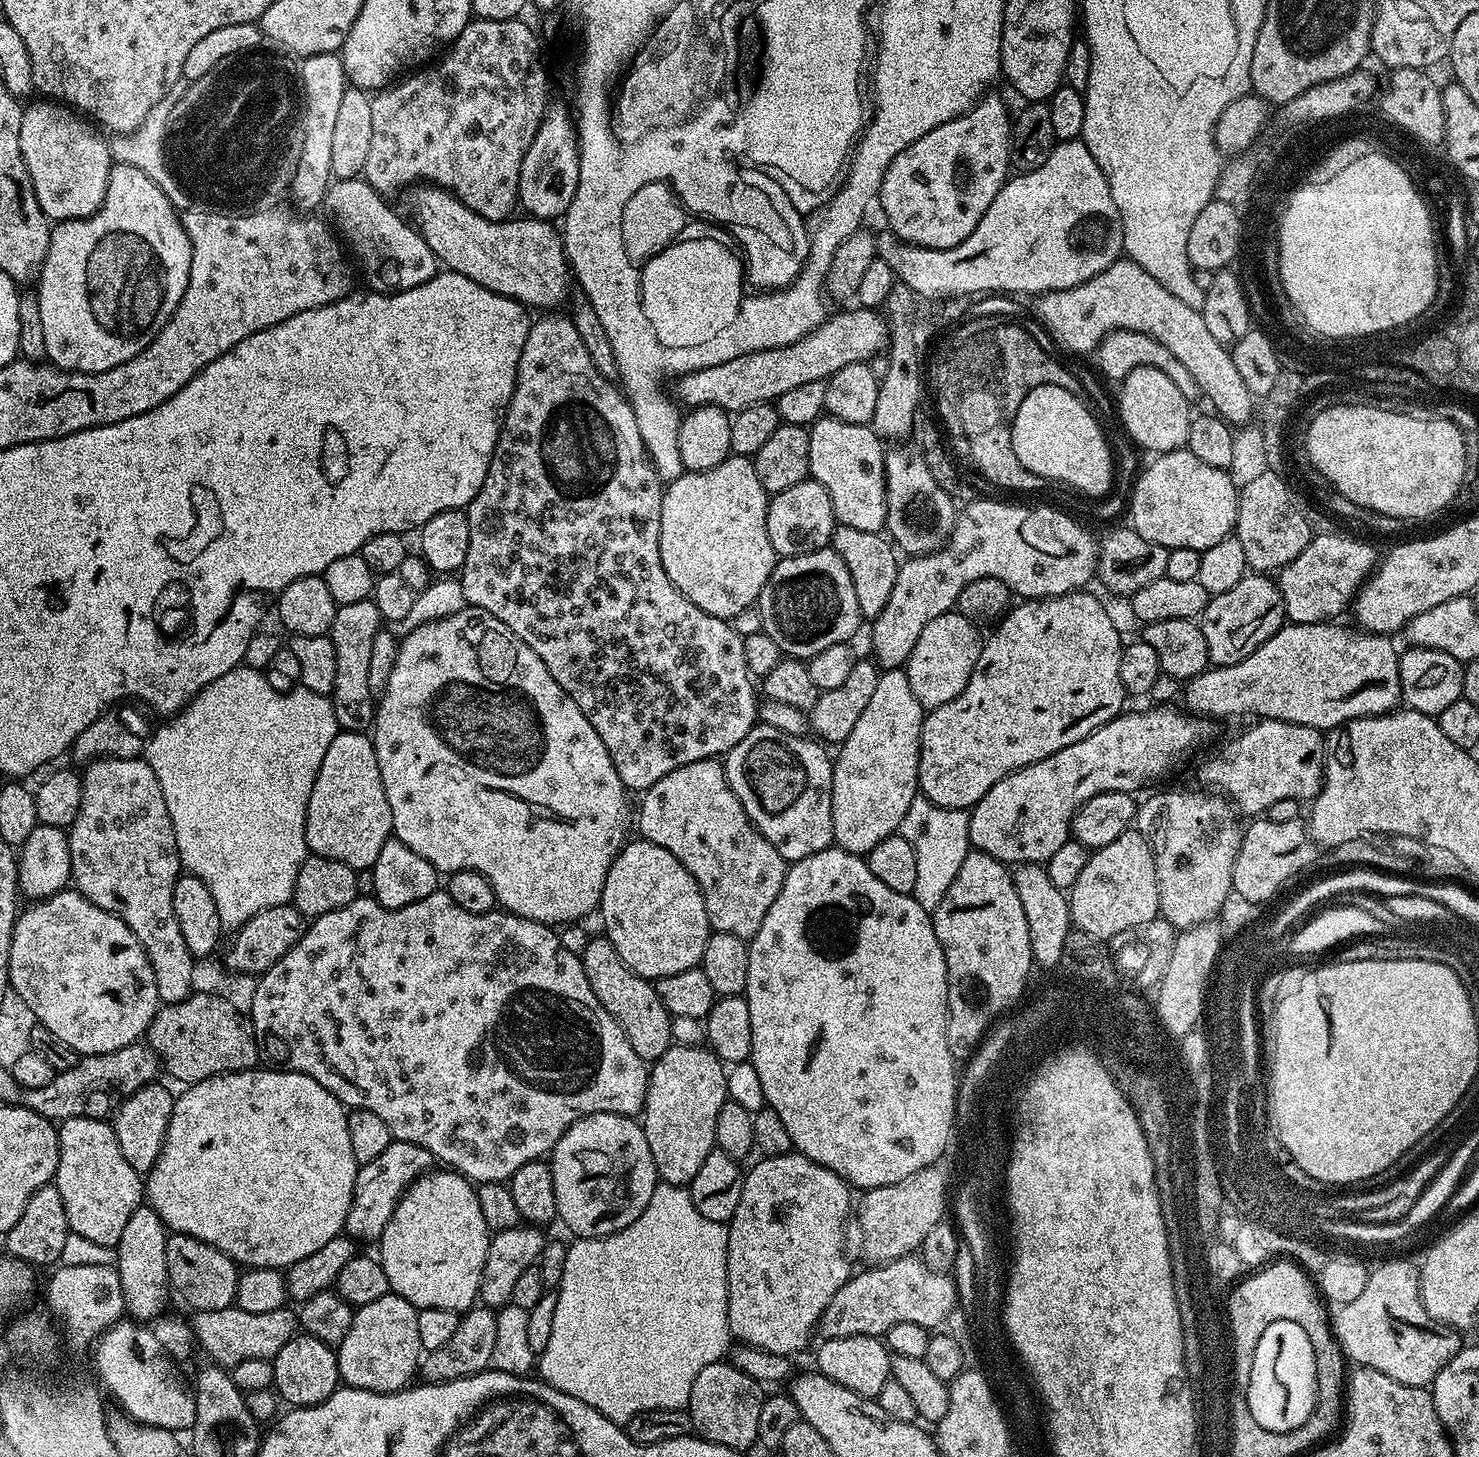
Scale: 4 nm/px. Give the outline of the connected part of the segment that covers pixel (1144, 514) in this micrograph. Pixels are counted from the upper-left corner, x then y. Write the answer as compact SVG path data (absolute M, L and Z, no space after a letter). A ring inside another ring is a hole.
M1187 447L1177 448L1174 452L1166 452L1155 457L1156 460L1140 477L1136 480L1136 489L1133 490L1132 496L1130 492L1130 510L1132 506L1132 520L1130 527L1138 534L1142 534L1142 538L1146 538L1146 542L1158 542L1158 546L1163 548L1189 548L1190 550L1198 550L1205 552L1210 546L1215 546L1217 542L1222 542L1222 538L1233 535L1236 526L1236 506L1238 503L1238 484L1228 477L1229 473L1222 468L1214 466L1206 466L1206 462L1202 462L1202 458L1194 458L1194 454L1188 451Z

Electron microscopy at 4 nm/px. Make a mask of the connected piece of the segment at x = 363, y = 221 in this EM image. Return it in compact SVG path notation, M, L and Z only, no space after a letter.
M357 178L354 180L338 180L333 179L332 183L328 186L328 193L324 195L324 202L323 207L325 209L328 208L328 212L330 215L332 215L331 223L334 225L335 231L339 233L339 235L342 237L343 243L347 245L347 247L350 249L352 247L351 255L354 257L356 255L355 263L358 265L360 263L360 268L362 271L364 271L364 280L369 289L373 292L405 292L406 290L410 290L414 286L422 286L422 282L426 282L431 276L436 275L438 271L438 261L436 259L436 255L432 253L430 250L430 246L426 246L426 242L421 238L419 231L411 223L404 224L404 220L402 217L399 216L398 213L395 212L394 209L391 208L389 201L385 199L385 197L381 196L380 193L376 192L374 190L374 186L370 186L368 184L368 181L363 178Z

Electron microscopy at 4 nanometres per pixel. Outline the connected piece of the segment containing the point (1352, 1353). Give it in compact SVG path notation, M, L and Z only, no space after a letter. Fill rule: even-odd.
M1388 1260L1385 1264L1378 1265L1377 1268L1373 1267L1368 1274L1366 1290L1362 1290L1362 1294L1358 1294L1358 1298L1354 1298L1354 1302L1343 1305L1337 1312L1340 1313L1337 1314L1336 1320L1334 1319L1334 1331L1338 1342L1344 1347L1344 1354L1348 1357L1349 1361L1356 1366L1378 1370L1382 1374L1386 1374L1386 1378L1394 1378L1394 1382L1402 1382L1406 1386L1428 1388L1433 1378L1442 1370L1442 1366L1446 1366L1446 1362L1450 1362L1450 1358L1454 1358L1462 1347L1462 1341L1460 1341L1461 1333L1457 1329L1449 1328L1443 1324L1437 1324L1432 1319L1432 1315L1426 1310L1426 1306L1420 1297L1420 1274L1417 1265L1415 1263L1412 1265L1408 1260Z

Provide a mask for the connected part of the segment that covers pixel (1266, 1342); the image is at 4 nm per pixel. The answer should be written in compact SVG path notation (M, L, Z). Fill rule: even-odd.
M1279 1320L1266 1326L1266 1330L1262 1330L1262 1338L1258 1338L1258 1346L1254 1350L1254 1362L1247 1365L1246 1375L1249 1378L1250 1414L1254 1416L1254 1421L1262 1426L1262 1430L1289 1432L1302 1426L1302 1422L1306 1422L1306 1418L1310 1418L1310 1414L1316 1409L1314 1346L1310 1346L1310 1338L1306 1334L1306 1330L1302 1330L1302 1326L1298 1326L1298 1322Z

